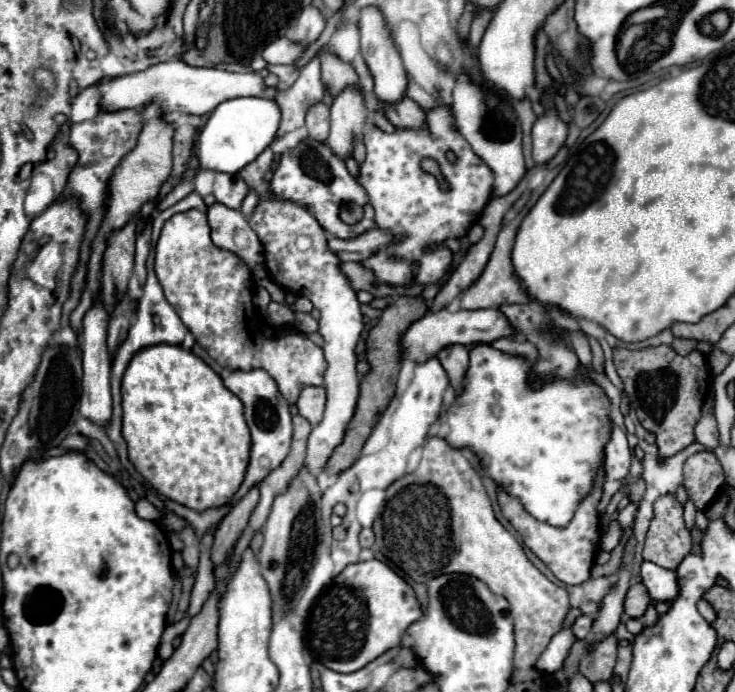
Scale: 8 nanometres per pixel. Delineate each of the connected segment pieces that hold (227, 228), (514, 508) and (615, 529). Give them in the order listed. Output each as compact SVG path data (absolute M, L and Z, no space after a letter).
M213 203L207 209L207 219L211 227L211 239L217 247L237 253L253 271L255 279L267 277L263 267L263 245L251 231L249 221L237 209L229 209L221 203Z
M605 467L597 469L595 475L595 483L593 489L589 491L589 495L579 503L573 519L569 525L565 527L553 527L549 523L537 521L535 517L531 517L525 507L521 505L521 501L513 495L509 495L503 487L497 485L497 499L499 499L499 507L503 517L515 527L515 531L523 537L523 543L551 569L551 573L563 581L565 585L581 585L585 583L591 575L591 567L595 563L595 557L601 549L601 529L599 529L599 515L597 515L597 505L603 497L603 485L605 485Z
M613 521L613 523L609 525L609 529L605 531L605 535L603 535L603 549L615 549L617 543L619 543L619 539L621 539L621 529L619 529L619 525Z

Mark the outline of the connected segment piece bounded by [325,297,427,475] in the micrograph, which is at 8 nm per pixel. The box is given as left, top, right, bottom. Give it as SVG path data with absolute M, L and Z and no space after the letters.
M399 297L393 305L389 305L383 311L379 323L369 331L369 337L365 341L365 355L367 355L369 371L361 379L355 415L353 415L353 419L347 425L345 439L343 439L343 443L339 443L333 449L333 453L331 453L331 457L329 457L327 465L325 465L325 473L327 475L339 475L341 471L349 469L353 465L353 461L359 457L363 443L367 441L367 437L373 431L375 423L379 421L379 417L387 409L391 397L395 395L395 381L397 381L397 373L399 373L399 367L401 367L401 361L399 361L399 339L401 339L401 333L413 321L421 319L425 315L425 311L427 311L427 303L421 297Z

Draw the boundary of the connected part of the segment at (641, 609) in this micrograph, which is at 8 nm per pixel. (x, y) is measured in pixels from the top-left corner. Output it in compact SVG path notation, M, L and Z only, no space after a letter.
M635 583L629 587L627 597L625 597L625 613L633 619L641 617L649 605L649 595L643 583Z

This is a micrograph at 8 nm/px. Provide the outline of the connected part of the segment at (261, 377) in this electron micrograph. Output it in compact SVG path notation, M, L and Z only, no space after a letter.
M251 369L251 371L231 371L225 379L223 379L225 387L235 393L243 407L245 407L245 421L249 425L251 431L251 455L249 455L249 467L247 467L247 475L245 481L241 483L239 491L231 497L229 505L237 503L249 489L251 483L259 483L261 479L265 479L273 469L277 469L283 459L287 457L289 449L291 449L291 413L289 413L289 403L283 399L283 395L277 389L275 379L265 371L265 369Z

